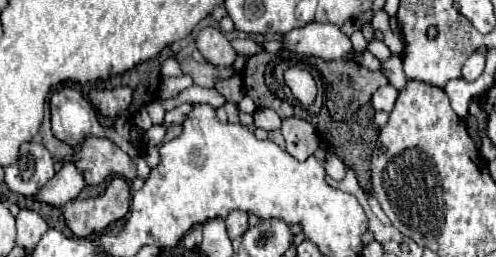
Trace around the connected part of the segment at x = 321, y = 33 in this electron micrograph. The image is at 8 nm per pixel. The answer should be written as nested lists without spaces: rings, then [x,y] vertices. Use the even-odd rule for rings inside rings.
[[[310,22],[302,28],[294,28],[282,36],[282,44],[290,52],[318,56],[324,60],[338,60],[352,50],[350,38],[334,24]]]

